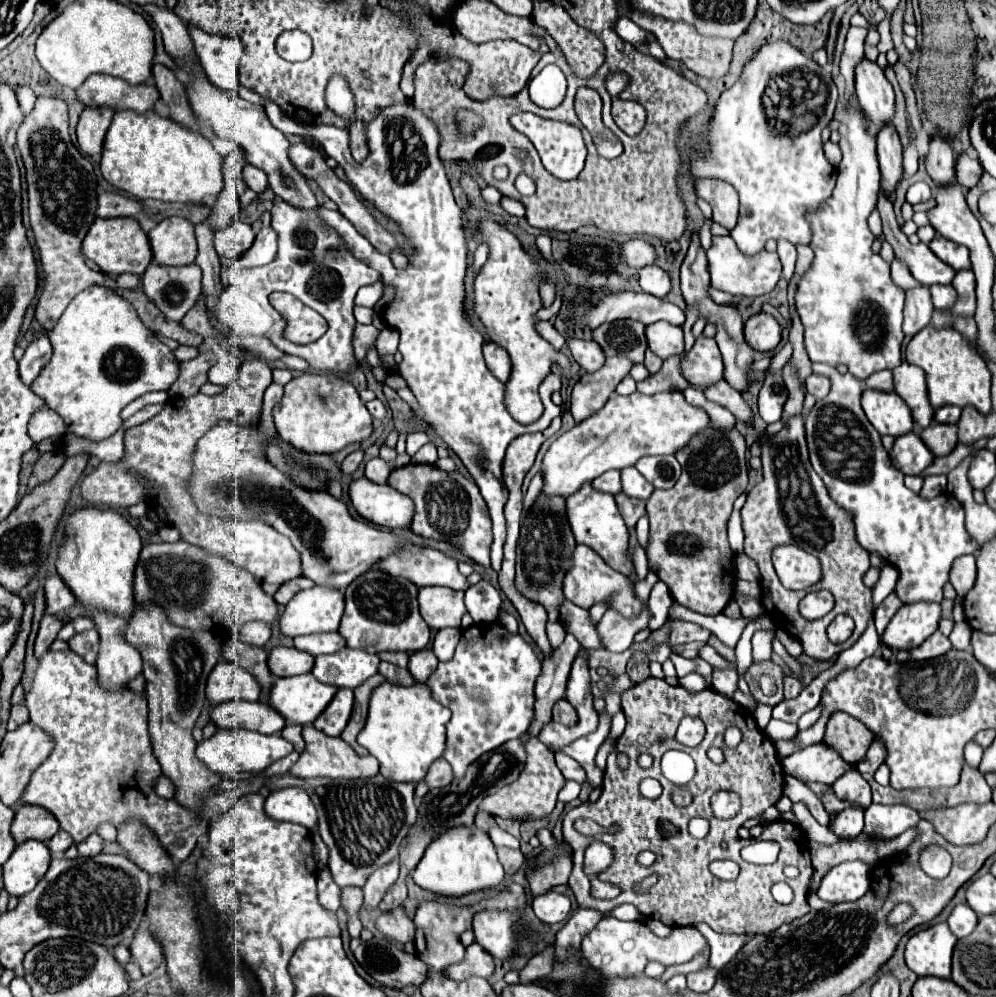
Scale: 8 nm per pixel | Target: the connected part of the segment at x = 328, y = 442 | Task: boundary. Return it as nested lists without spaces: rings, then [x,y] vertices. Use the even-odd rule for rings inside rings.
[[[303,372],[293,378],[285,386],[281,402],[273,408],[273,422],[277,434],[295,448],[303,448],[303,452],[335,454],[351,442],[365,440],[373,432],[371,414],[355,386],[335,374]]]

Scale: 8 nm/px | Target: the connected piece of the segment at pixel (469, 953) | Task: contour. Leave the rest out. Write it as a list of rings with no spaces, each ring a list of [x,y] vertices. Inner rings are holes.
[[[473,942],[471,946],[465,948],[465,958],[459,964],[451,964],[445,974],[451,980],[465,980],[471,976],[479,976],[479,978],[489,978],[495,972],[495,962],[493,956],[489,952],[485,952],[477,942]]]

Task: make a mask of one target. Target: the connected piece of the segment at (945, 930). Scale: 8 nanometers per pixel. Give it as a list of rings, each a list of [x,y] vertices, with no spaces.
[[[945,922],[919,930],[907,942],[905,962],[917,976],[949,978],[955,942],[957,938]]]

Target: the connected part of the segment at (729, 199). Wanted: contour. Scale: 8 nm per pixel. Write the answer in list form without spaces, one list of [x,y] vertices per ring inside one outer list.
[[[699,178],[695,182],[695,190],[697,194],[705,194],[707,202],[711,204],[713,222],[721,224],[727,230],[735,228],[739,212],[739,194],[729,182],[715,178]]]

